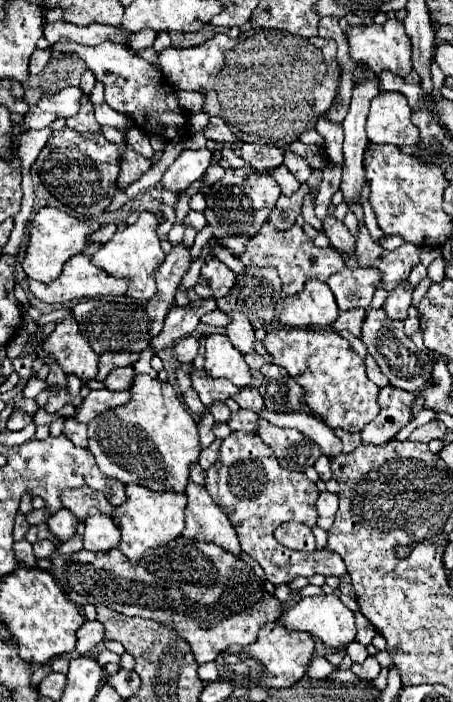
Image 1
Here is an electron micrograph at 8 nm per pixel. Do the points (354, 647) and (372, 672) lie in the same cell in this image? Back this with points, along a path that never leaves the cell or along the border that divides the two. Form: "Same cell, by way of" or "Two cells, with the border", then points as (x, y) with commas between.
Two cells, with the border (353, 663), (362, 663), (369, 656)

